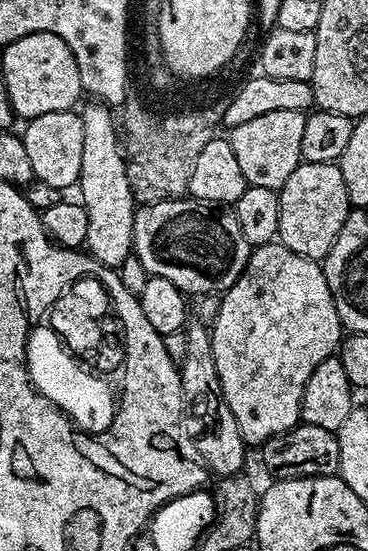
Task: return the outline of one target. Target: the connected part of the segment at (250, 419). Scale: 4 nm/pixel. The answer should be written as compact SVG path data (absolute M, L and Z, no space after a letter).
M273 241L264 243L249 254L246 269L240 274L238 281L234 281L230 290L223 292L218 317L210 325L210 334L214 349L214 365L218 365L218 381L222 385L226 405L230 405L230 413L234 413L234 421L238 421L238 429L242 433L245 444L263 445L270 437L286 433L301 422L300 406L302 405L302 393L306 389L306 381L310 381L310 373L314 373L314 369L318 369L318 365L322 365L322 361L331 359L337 354L342 342L342 324L336 312L330 289L326 285L323 266L317 260L302 257L298 253L286 249L283 243Z

